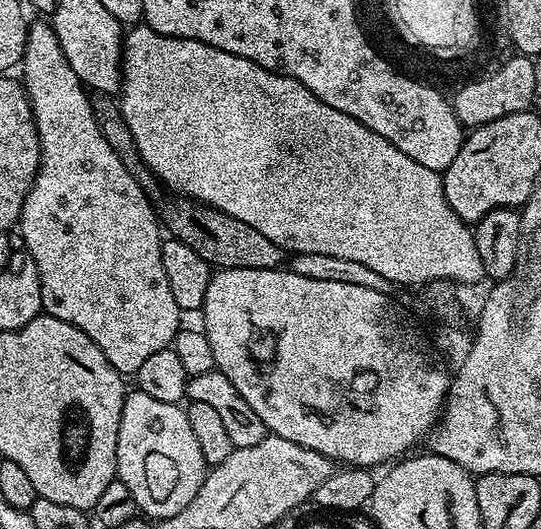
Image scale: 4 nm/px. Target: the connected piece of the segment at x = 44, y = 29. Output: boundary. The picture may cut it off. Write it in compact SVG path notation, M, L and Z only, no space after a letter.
M31 22L27 26L26 44L20 64L21 71L20 82L26 89L30 112L34 115L34 128L38 134L38 148L40 149L38 172L22 206L21 246L32 257L32 261L36 261L36 269L40 273L40 297L43 312L52 317L60 317L60 321L68 321L68 325L76 325L76 329L88 333L88 337L92 337L92 341L96 341L96 345L100 345L100 353L104 353L104 357L108 357L110 364L122 376L133 376L140 369L140 365L144 365L144 361L148 361L148 357L152 357L152 353L160 353L160 349L171 346L176 333L180 330L180 322L178 323L180 312L176 301L172 298L172 288L168 286L168 277L164 274L164 261L162 260L164 235L160 230L160 219L156 214L156 207L150 204L149 197L142 192L141 185L134 180L135 172L126 167L124 161L120 161L120 157L112 149L112 145L108 145L108 141L104 141L104 133L100 133L100 125L94 116L87 88L80 81L80 77L76 77L72 65L68 65L68 57L64 57L64 49L60 49L60 41L49 22Z

